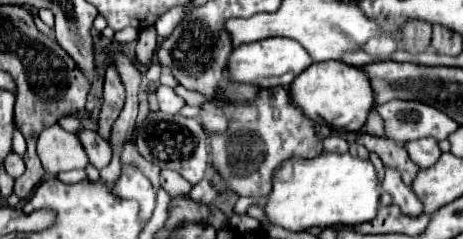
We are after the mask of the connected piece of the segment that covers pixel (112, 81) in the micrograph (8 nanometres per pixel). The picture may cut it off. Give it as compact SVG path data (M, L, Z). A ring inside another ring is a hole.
M106 70L106 80L104 80L104 104L100 110L98 118L98 134L110 142L110 128L114 120L118 118L120 110L124 106L124 86L120 80L120 74L116 70Z

